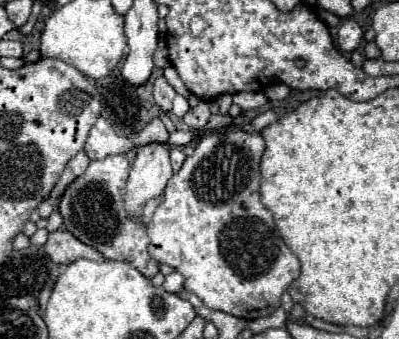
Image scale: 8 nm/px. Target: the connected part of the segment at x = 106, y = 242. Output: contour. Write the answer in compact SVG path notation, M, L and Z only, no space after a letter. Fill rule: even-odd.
M124 154L106 156L102 160L90 162L88 170L78 176L58 198L58 212L64 220L64 228L76 236L86 246L96 248L106 260L130 262L144 276L152 278L160 272L160 262L148 254L148 232L138 213L132 213L126 203L120 200L120 191L128 178L130 162ZM126 170L126 176L124 176Z

